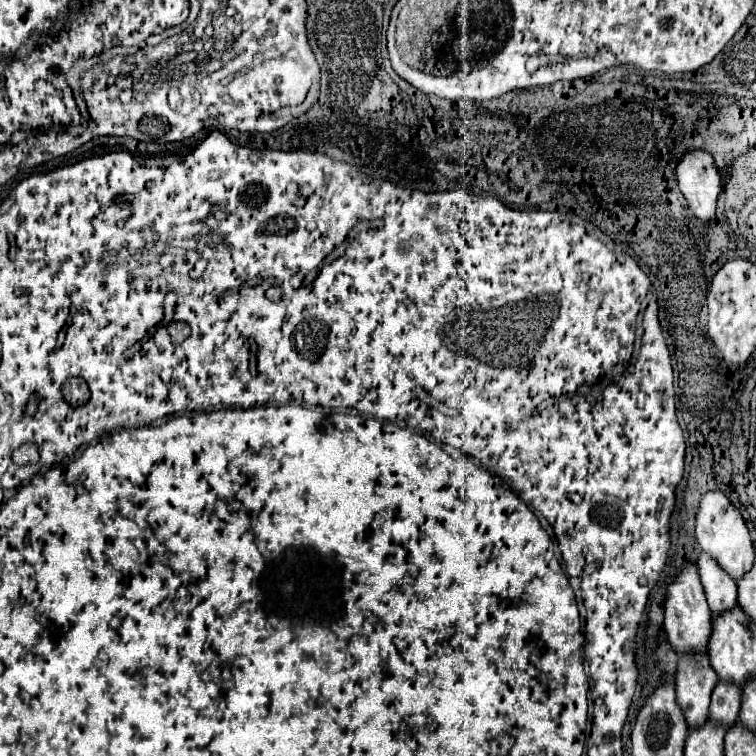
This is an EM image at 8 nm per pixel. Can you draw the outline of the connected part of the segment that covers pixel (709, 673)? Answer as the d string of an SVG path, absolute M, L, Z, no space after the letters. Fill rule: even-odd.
M682 657L676 671L676 703L680 705L688 729L698 729L708 719L710 695L718 677L706 657Z

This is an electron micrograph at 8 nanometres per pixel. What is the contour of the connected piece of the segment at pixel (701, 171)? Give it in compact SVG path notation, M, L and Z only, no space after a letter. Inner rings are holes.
M694 149L678 163L678 183L692 215L708 225L716 217L716 197L720 193L720 173L710 153Z

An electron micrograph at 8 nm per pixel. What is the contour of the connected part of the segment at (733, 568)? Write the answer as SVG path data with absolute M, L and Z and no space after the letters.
M708 491L700 501L700 511L696 515L696 539L704 553L716 559L716 563L734 579L742 579L746 571L754 565L754 547L748 535L748 527L738 513L738 509L726 499L722 491Z

